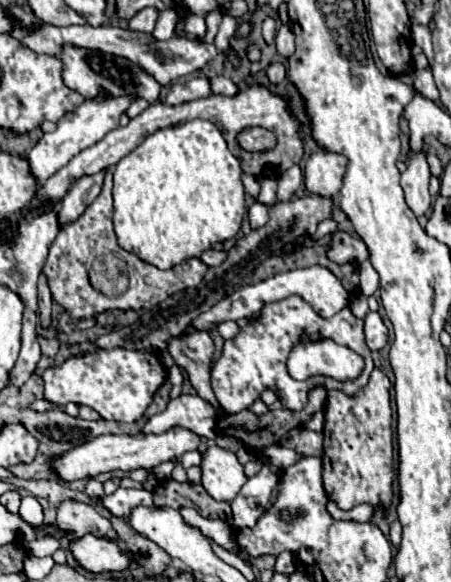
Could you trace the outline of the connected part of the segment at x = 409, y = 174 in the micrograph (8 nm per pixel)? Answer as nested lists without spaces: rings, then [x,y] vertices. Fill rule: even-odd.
[[[407,151],[407,169],[401,173],[401,187],[405,191],[405,201],[415,215],[423,215],[429,209],[429,179],[431,171],[427,165],[427,151]]]

